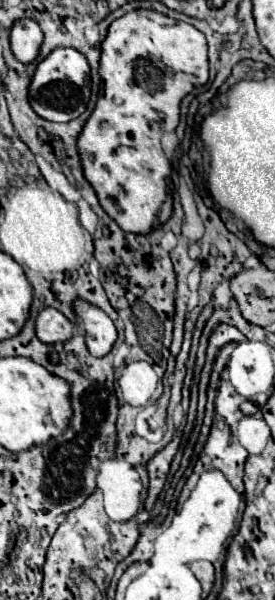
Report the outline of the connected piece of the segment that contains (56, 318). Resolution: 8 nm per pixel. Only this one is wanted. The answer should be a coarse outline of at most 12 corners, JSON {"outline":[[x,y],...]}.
{"outline":[[45,307],[35,321],[43,343],[65,343],[75,325]]}

